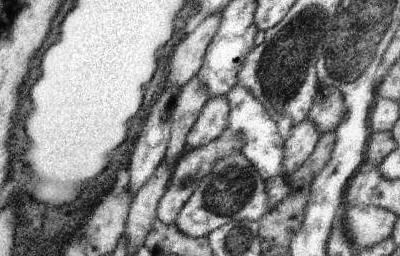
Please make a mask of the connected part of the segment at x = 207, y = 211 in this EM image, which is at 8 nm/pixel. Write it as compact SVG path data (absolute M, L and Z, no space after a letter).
M233 153L215 163L210 175L199 181L195 193L185 202L174 224L183 235L192 238L206 238L214 229L232 221L251 219L259 221L271 210L265 190L265 180L242 153Z

